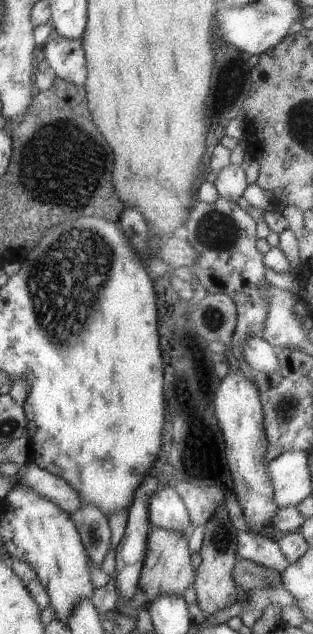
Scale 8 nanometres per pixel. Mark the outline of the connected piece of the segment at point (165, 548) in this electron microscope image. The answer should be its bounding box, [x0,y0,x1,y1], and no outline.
[136,527,194,609]

